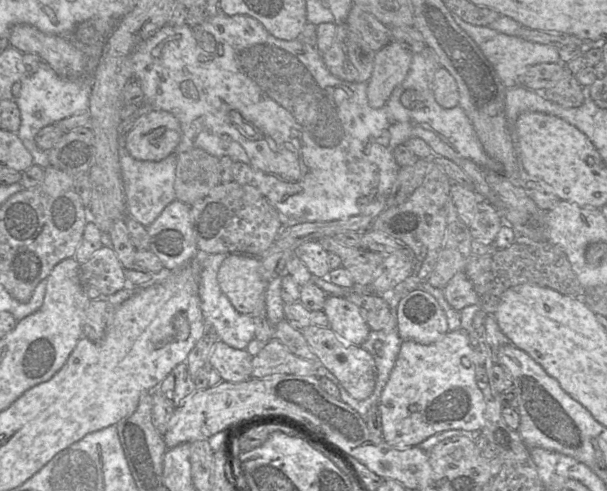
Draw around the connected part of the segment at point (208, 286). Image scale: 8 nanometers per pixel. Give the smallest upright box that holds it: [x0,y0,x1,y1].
[197,254,255,350]

